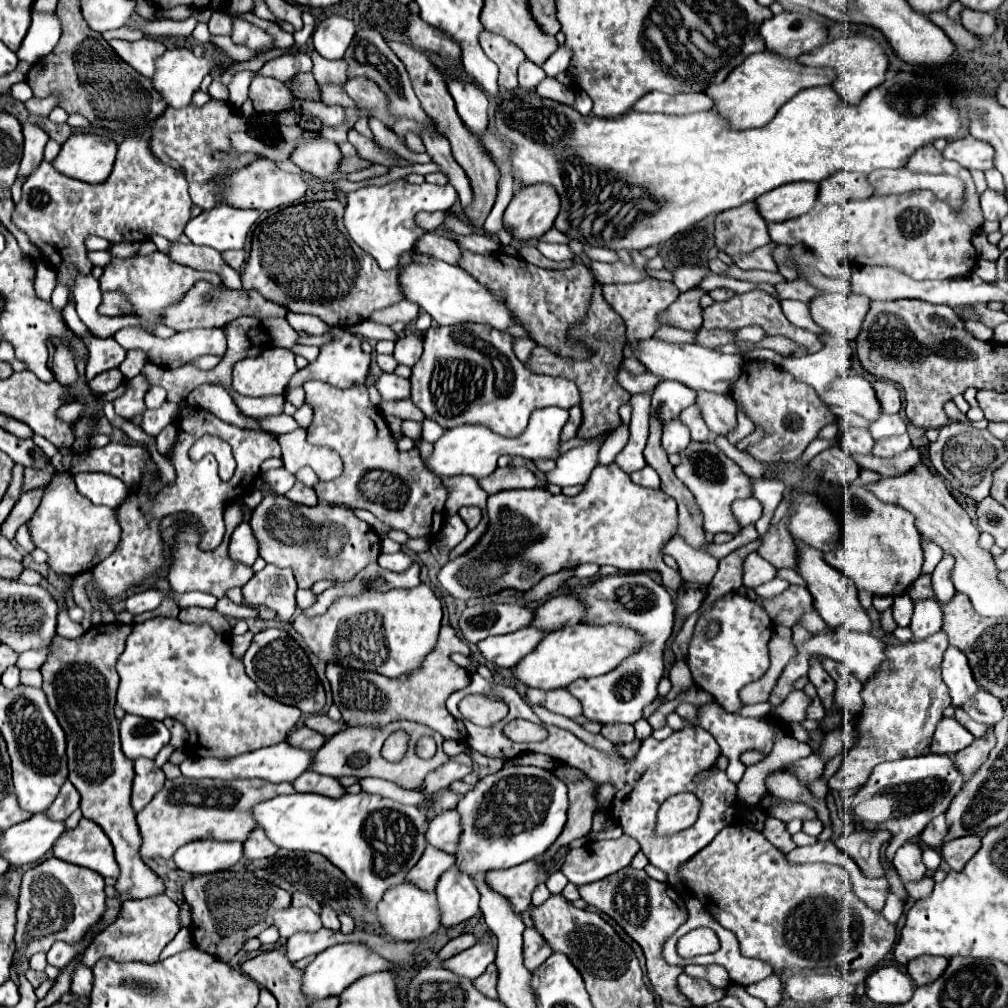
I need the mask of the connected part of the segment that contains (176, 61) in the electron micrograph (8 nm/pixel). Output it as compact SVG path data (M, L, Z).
M186 46L166 50L164 56L156 62L152 84L164 96L168 106L184 108L190 104L192 94L198 90L202 78L210 74L212 66L212 54L196 58Z

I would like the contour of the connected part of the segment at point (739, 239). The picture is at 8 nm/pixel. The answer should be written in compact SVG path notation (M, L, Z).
M746 202L738 208L724 210L716 216L716 246L718 250L724 250L730 256L736 254L748 254L760 246L764 246L764 232L768 232L768 222L762 218L756 202Z

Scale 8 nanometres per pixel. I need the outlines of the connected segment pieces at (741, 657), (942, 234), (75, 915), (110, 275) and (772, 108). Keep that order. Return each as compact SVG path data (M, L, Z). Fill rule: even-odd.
M736 592L722 596L720 600L716 600L712 610L704 612L696 622L688 656L688 666L694 682L702 690L712 694L720 706L736 714L744 706L744 702L740 702L740 690L746 684L760 680L760 676L764 676L764 672L768 670L770 638L772 638L772 620L758 602L752 602ZM714 622L718 622L720 632L714 638L706 638L706 630Z
M934 146L920 148L910 158L908 168L912 172L954 174L960 178L966 184L964 214L956 214L952 206L944 204L930 190L916 190L902 196L870 196L866 200L848 200L844 202L842 212L846 216L846 254L850 262L862 266L870 264L900 268L904 274L916 280L944 280L970 274L976 264L976 250L970 238L984 224L970 172L958 162L946 160ZM888 200L894 202L888 204Z
M46 858L22 876L16 922L16 950L26 954L22 970L28 968L28 958L36 952L48 952L58 940L78 942L106 912L104 878L94 870L68 864L58 858Z
M154 252L154 254L148 254L148 256L138 254L138 256L132 256L132 258L112 256L110 264L104 268L104 274L100 278L100 288L102 288L102 292L124 294L128 298L128 302L132 304L134 316L138 316L138 318L142 318L150 324L150 326L140 326L140 328L146 330L146 332L154 332L154 326L162 324L160 312L166 310L168 306L176 304L178 298L184 296L190 290L190 286L194 286L198 280L204 280L204 274L206 274L206 280L214 282L214 286L220 286L222 280L214 272L198 272L194 268L176 264L162 252Z
M758 52L748 56L732 74L722 84L712 84L708 86L706 94L712 94L714 98L714 110L718 110L724 118L728 118L732 128L744 130L744 128L758 128L768 124L778 108L788 102L796 92L812 88L812 86L822 86L822 84L832 84L836 78L836 70L832 68L814 68L814 66L804 66L798 60L782 58L772 52Z

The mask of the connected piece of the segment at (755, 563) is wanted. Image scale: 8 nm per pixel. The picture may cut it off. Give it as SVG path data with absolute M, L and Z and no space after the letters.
M752 552L744 562L744 586L746 588L758 588L766 582L770 582L776 576L776 568L760 558L756 552Z

